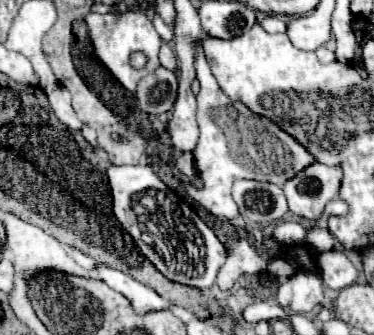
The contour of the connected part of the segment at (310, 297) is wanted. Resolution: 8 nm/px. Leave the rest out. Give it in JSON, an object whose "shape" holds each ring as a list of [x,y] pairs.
{"shape":[[[296,274],[280,284],[278,288],[278,304],[292,312],[310,312],[322,302],[322,278],[320,274]]]}

